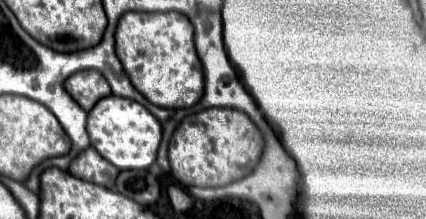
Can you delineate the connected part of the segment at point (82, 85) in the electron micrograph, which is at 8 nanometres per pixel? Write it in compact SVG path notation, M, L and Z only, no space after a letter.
M79 71L67 79L65 87L85 111L91 111L97 99L111 95L111 87L99 71Z

